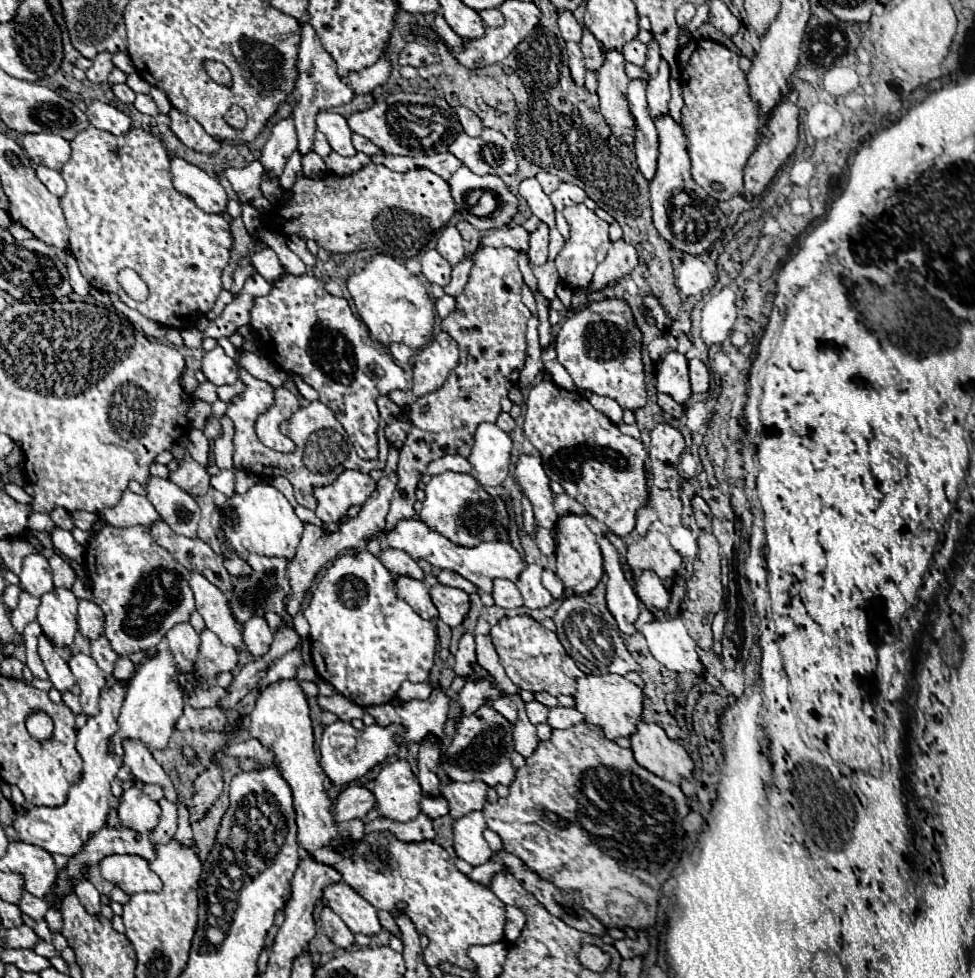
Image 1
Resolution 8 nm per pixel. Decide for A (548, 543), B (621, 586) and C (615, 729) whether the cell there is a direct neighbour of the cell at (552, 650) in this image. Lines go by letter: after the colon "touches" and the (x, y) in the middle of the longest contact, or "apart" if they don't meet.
A: apart
B: apart
C: touches (576, 684)

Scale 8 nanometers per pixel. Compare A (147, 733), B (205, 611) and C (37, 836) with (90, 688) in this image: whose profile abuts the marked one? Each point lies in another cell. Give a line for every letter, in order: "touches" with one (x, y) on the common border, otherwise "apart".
A: apart
B: apart
C: touches (98, 703)

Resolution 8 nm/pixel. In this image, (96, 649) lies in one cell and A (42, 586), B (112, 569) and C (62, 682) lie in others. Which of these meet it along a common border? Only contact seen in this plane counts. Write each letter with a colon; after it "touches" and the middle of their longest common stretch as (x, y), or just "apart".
A: apart
B: touches (110, 645)
C: apart

